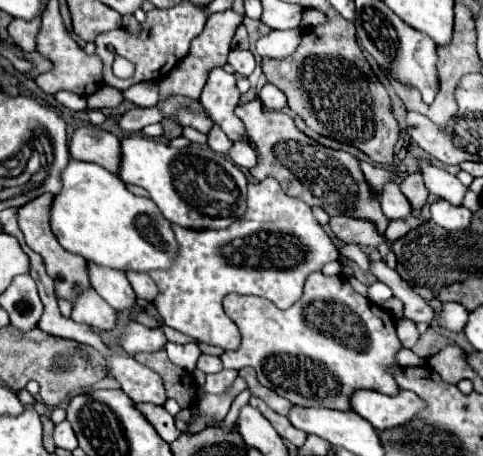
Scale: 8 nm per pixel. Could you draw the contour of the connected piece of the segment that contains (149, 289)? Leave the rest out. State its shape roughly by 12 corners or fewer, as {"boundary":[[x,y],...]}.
{"boundary":[[126,273],[140,299],[152,303],[160,293],[148,273]]}

